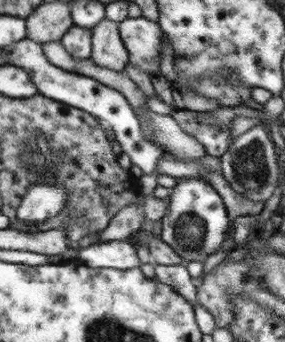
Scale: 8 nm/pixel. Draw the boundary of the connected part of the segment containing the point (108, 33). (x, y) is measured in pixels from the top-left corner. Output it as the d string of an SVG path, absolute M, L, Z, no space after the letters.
M106 18L94 29L92 59L109 70L123 71L129 60L128 49L120 37L119 22Z

